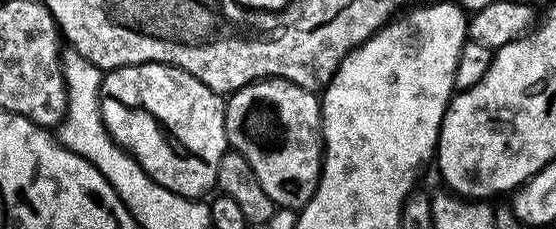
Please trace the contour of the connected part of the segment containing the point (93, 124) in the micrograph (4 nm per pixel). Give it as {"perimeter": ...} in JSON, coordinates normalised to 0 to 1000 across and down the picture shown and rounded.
{"perimeter":[[[119,223],[110,249],[110,301],[117,328],[117,371],[121,376],[121,480],[117,511],[99,563],[99,590],[121,655],[142,672],[207,830],[207,847],[216,856],[225,843],[225,821],[239,786],[255,786],[261,747],[250,725],[250,707],[239,677],[227,664],[216,629],[203,616],[203,590],[192,568],[185,533],[182,493],[182,341],[183,301],[173,297],[156,253],[149,253],[138,227]]]}

